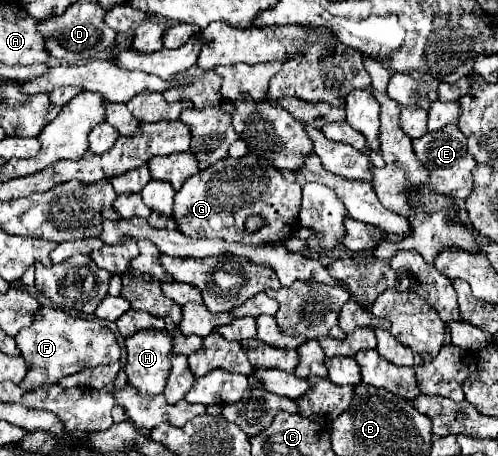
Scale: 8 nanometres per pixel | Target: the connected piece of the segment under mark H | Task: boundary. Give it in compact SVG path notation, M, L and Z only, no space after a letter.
M141 330L129 338L127 344L127 380L133 384L141 396L153 398L163 394L165 382L169 378L171 362L169 354L173 342L165 330Z

